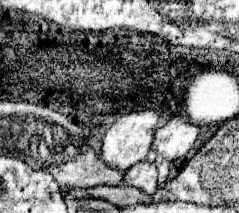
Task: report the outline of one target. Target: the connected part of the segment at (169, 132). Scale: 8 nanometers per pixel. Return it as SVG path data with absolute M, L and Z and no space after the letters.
M175 115L163 127L159 127L159 131L155 131L153 149L171 161L185 159L193 149L199 133L201 127L189 123L187 115Z

